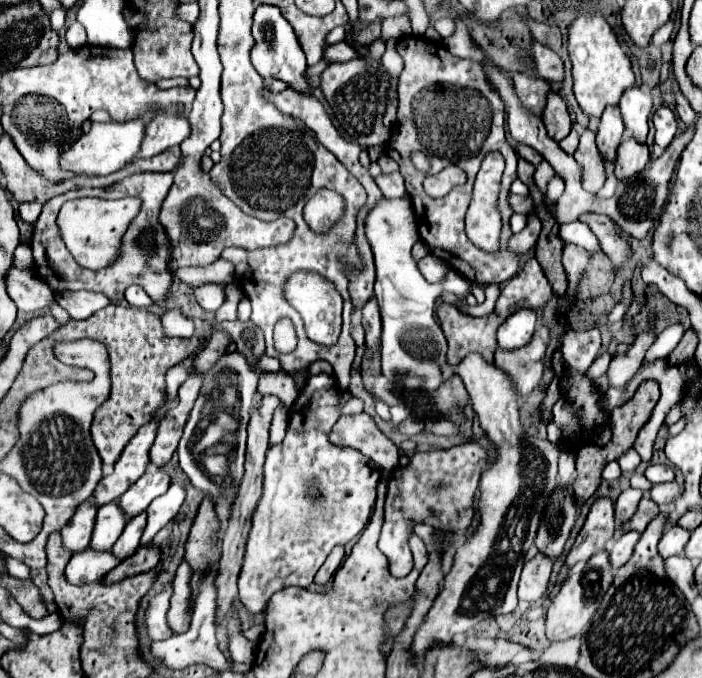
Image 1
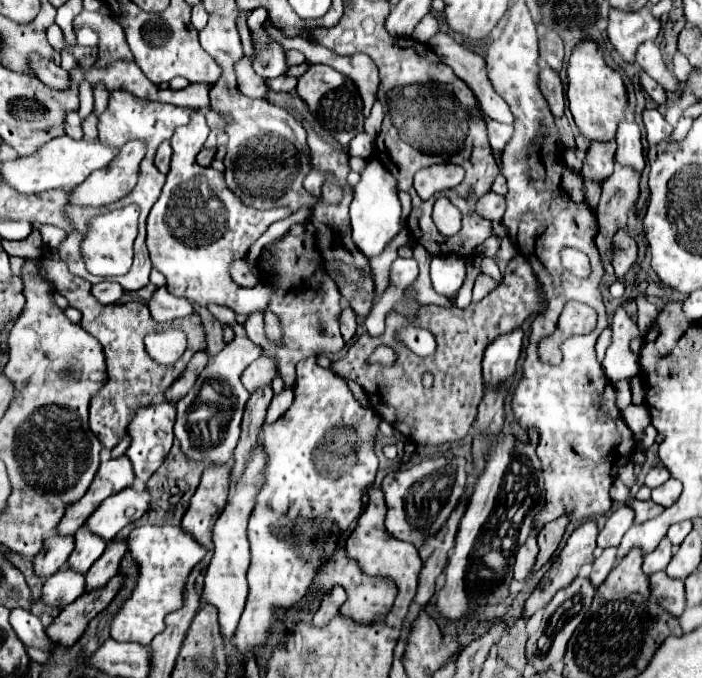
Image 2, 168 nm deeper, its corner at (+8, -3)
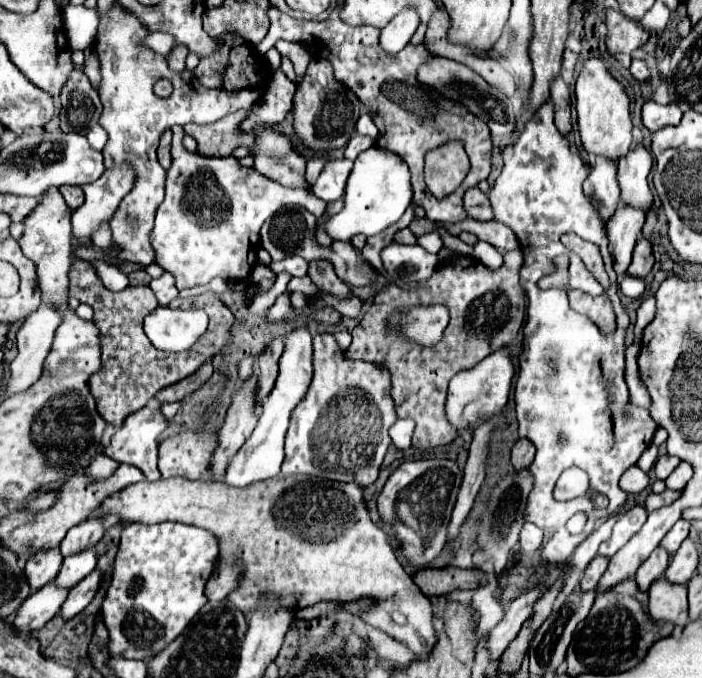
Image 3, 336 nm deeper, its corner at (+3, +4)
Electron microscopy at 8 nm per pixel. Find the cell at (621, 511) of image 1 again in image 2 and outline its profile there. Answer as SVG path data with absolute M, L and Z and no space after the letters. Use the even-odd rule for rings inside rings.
M625 503L617 505L613 509L613 513L607 517L607 523L605 527L601 529L599 537L597 537L597 545L601 549L607 549L607 547L617 547L623 539L623 535L627 533L627 529L633 525L633 509Z

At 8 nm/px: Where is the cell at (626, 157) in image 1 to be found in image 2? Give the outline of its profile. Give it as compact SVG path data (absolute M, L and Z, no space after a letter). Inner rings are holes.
M615 165L615 171L607 181L603 181L603 193L599 201L599 233L595 237L595 243L599 251L611 261L611 237L619 229L617 223L627 223L627 211L639 197L639 171L631 171L631 167Z

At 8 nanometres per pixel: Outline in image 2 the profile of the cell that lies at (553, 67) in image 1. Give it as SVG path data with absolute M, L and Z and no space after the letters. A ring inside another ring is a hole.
M543 67L539 71L539 89L545 95L545 99L551 107L551 113L555 117L561 117L565 95L563 95L563 83L561 83L559 73L555 73L551 67Z

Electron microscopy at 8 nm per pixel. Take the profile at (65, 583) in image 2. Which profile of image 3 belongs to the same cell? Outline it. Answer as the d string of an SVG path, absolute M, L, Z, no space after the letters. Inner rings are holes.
M46 584L36 594L32 594L16 612L16 630L18 632L36 632L40 630L48 620L52 620L62 602L66 600L68 590L58 588L56 584Z

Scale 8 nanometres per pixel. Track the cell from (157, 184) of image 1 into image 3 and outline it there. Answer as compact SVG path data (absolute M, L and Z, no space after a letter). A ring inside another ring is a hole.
M118 2L106 14L100 14L100 24L94 40L94 52L100 62L100 100L104 104L104 112L100 116L102 128L108 132L108 143L102 154L105 168L114 167L126 162L136 170L136 180L132 190L120 202L116 216L112 218L112 236L114 242L122 248L122 252L108 252L110 258L118 258L124 262L134 262L140 266L148 266L154 262L154 252L150 246L150 232L154 226L156 208L164 200L164 178L166 172L156 160L156 148L162 132L172 128L178 122L194 122L194 124L212 124L236 110L250 108L258 100L258 90L210 90L202 86L190 70L172 72L168 68L166 56L156 54L148 46L144 46L144 38L150 34L146 28L140 28L140 22L134 16L128 16ZM166 78L172 82L174 92L168 98L158 98L152 92L156 80ZM128 216L136 220L136 224L128 224Z

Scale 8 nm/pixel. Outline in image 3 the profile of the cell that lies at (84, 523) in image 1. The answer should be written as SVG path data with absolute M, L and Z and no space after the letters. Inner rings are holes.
M58 548L38 552L36 556L32 556L24 566L26 580L28 580L30 588L38 590L44 584L50 584L56 578L60 566L62 566L62 554Z

